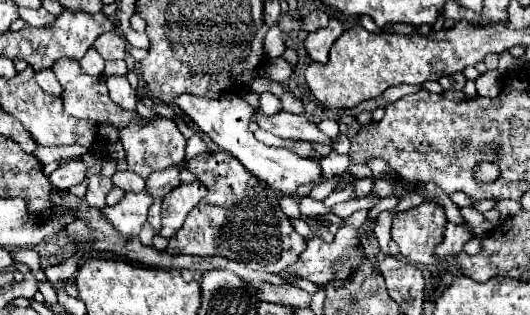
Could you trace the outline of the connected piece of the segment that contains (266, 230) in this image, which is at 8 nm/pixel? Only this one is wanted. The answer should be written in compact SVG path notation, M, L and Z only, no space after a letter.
M206 153L188 161L188 171L208 189L208 195L188 213L182 229L170 237L170 255L222 255L250 269L280 273L296 263L308 239L296 233L290 217L278 207L278 195L228 153Z

